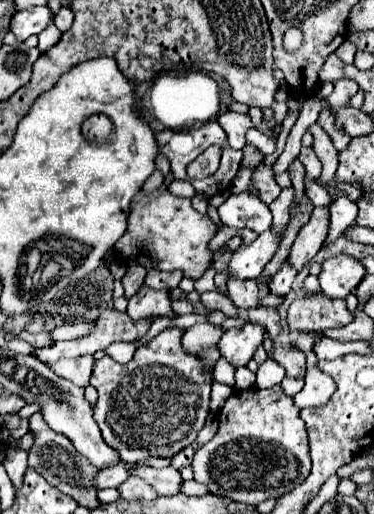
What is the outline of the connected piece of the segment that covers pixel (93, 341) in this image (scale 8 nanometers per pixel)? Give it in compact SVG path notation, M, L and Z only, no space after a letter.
M113 308L103 310L99 320L95 322L95 330L91 336L71 340L71 342L55 342L49 348L35 350L37 358L41 362L55 362L63 356L67 358L77 358L85 354L95 354L97 350L105 350L113 342L133 342L139 340L141 336L147 334L149 330L149 320L139 320L133 322L127 312L117 312Z

